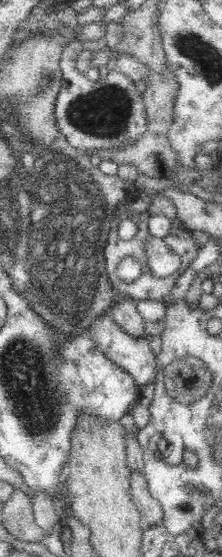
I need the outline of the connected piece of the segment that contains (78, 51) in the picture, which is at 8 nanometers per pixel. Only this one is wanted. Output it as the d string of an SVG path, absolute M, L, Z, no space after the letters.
M80 40L70 41L64 48L60 68L60 87L54 109L56 126L70 146L77 150L94 152L96 149L114 149L136 142L146 134L148 119L143 95L138 93L134 80L122 71L110 69L106 78L92 82L78 71L83 52Z

